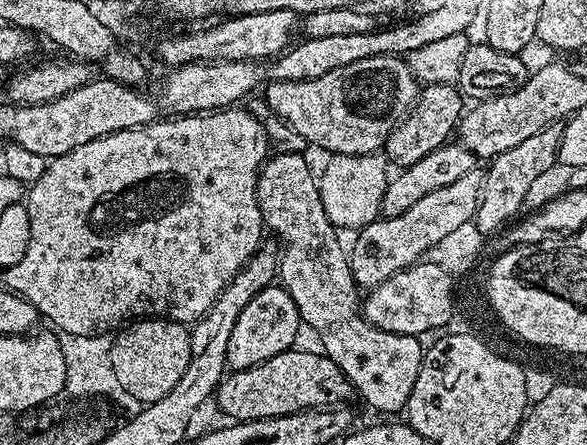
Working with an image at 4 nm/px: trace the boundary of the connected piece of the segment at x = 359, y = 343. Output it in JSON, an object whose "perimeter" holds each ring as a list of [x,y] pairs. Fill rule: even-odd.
{"perimeter":[[[280,151],[275,155],[272,155],[259,169],[259,181],[255,189],[266,231],[276,236],[274,239],[279,247],[278,283],[289,294],[289,298],[293,298],[299,311],[300,321],[306,327],[308,324],[319,335],[319,340],[323,343],[322,351],[333,362],[337,362],[337,366],[341,366],[345,378],[349,378],[357,396],[379,412],[402,413],[409,402],[409,394],[413,394],[413,382],[417,382],[417,370],[421,370],[424,345],[419,345],[421,340],[418,336],[393,334],[389,330],[381,330],[361,315],[359,309],[361,292],[351,273],[349,252],[345,244],[343,248],[342,242],[339,241],[340,233],[325,214],[319,197],[316,173],[311,173],[303,152]]]}

